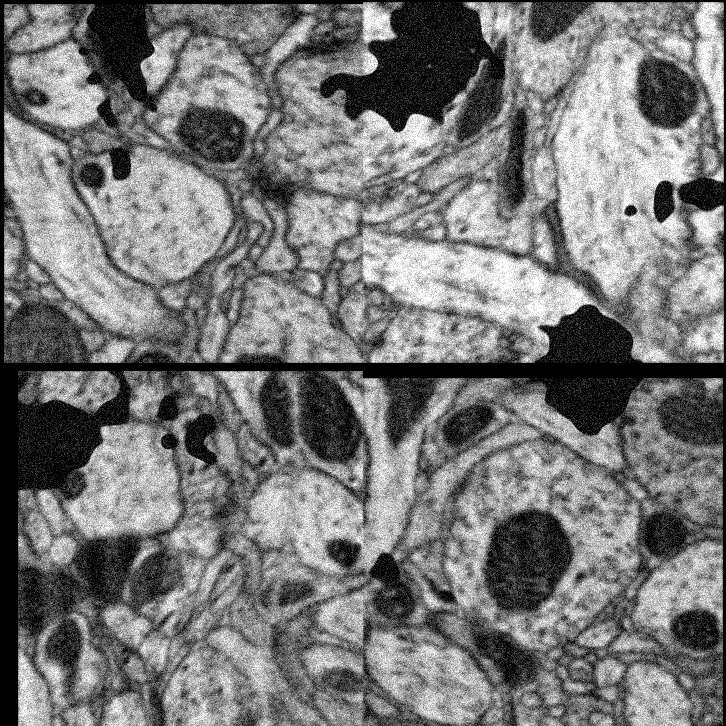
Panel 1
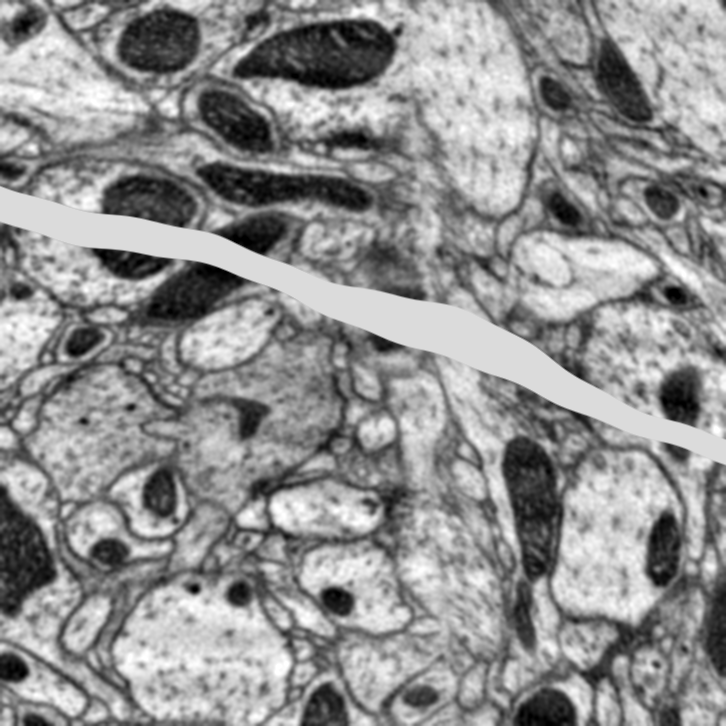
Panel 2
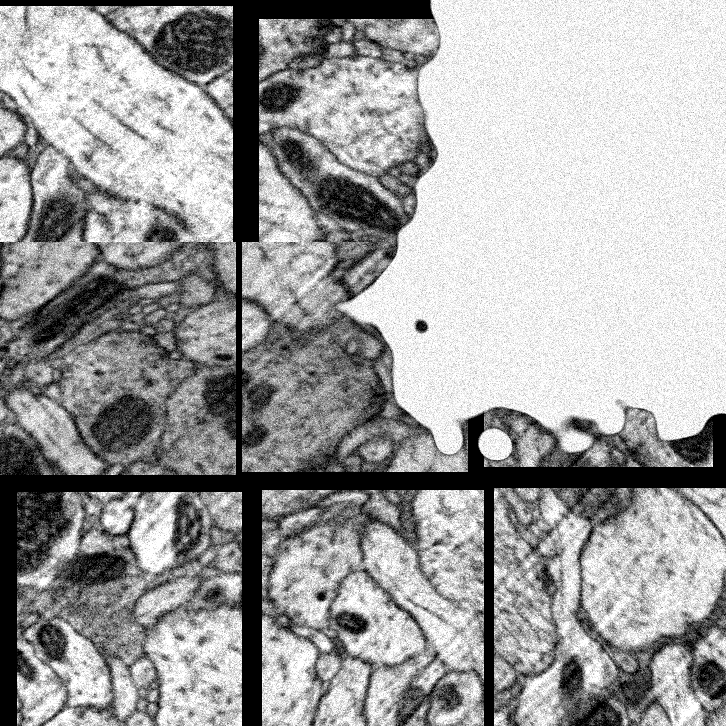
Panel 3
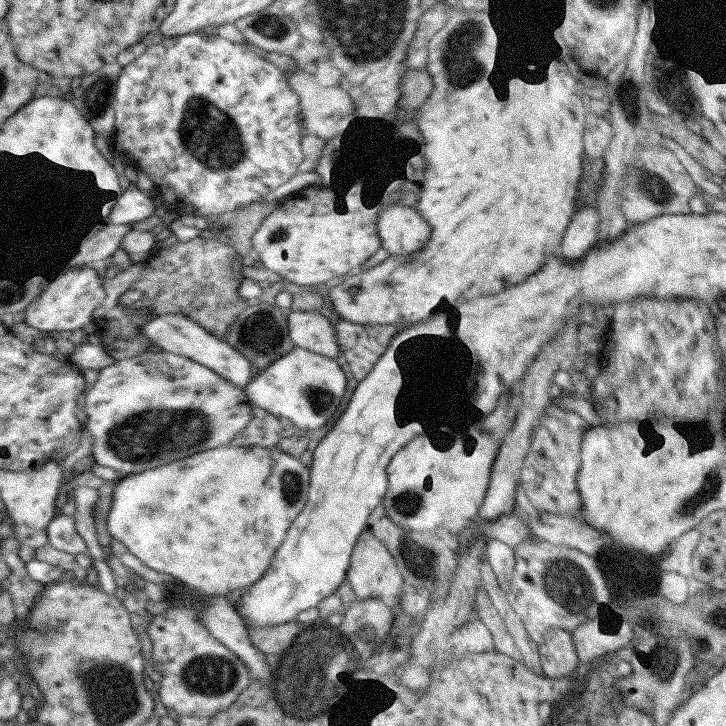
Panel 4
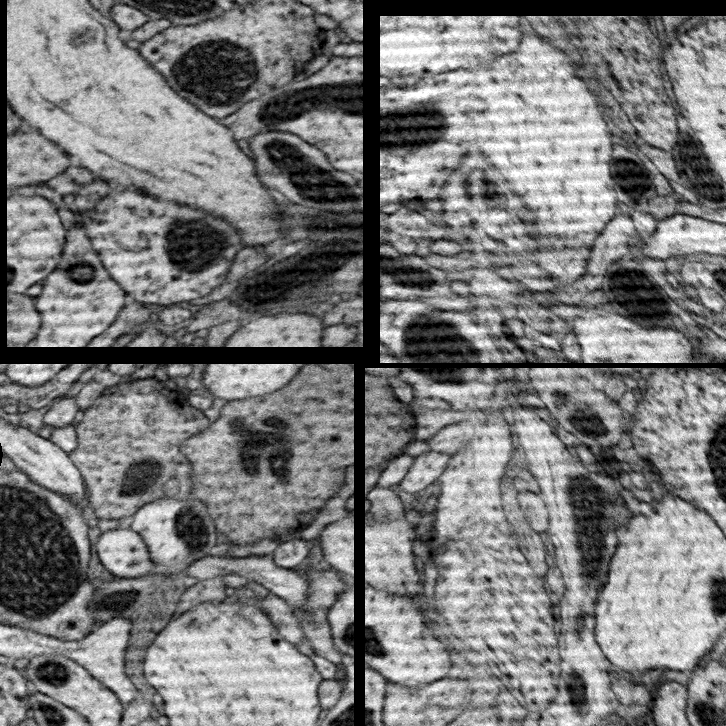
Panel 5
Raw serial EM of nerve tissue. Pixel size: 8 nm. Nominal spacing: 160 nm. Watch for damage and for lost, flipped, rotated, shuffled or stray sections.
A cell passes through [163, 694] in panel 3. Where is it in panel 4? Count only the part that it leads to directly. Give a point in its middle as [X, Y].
[215, 518]

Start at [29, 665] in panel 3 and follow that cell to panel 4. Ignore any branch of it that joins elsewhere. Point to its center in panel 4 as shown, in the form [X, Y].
[79, 649]

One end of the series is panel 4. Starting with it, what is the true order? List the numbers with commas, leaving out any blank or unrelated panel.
4, 1, 2, 5, 3

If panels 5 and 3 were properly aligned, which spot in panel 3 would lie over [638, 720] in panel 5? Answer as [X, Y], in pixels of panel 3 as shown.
[627, 680]

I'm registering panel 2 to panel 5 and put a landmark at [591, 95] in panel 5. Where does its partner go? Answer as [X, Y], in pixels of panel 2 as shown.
[522, 21]

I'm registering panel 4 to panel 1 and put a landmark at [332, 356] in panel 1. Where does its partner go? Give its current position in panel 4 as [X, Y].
[16, 642]

